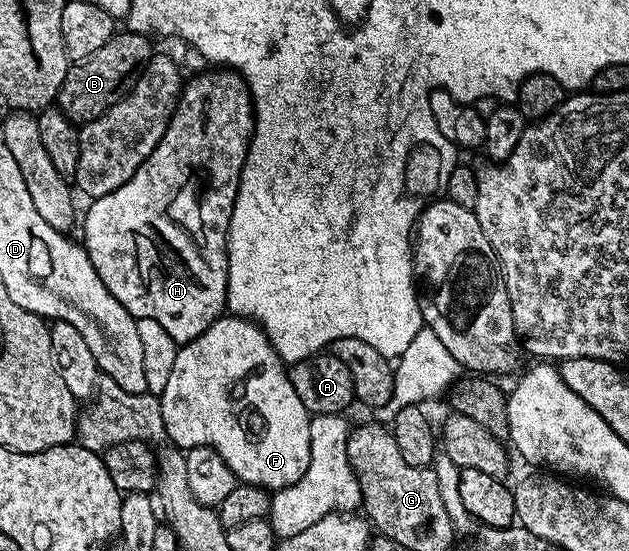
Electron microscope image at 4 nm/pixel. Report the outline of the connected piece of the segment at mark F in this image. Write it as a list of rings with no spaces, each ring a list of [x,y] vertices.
[[[222,314],[207,330],[203,330],[203,334],[199,334],[199,338],[195,338],[190,344],[180,345],[175,358],[175,367],[171,370],[171,378],[159,399],[163,410],[165,435],[170,445],[182,450],[214,448],[219,454],[219,458],[223,458],[223,462],[227,462],[227,466],[231,466],[231,470],[237,475],[240,483],[254,484],[266,490],[286,488],[295,482],[299,482],[299,478],[303,478],[311,458],[311,430],[309,429],[311,413],[303,406],[303,402],[299,402],[299,394],[289,377],[286,361],[282,359],[281,353],[273,349],[264,328],[260,324],[247,320],[244,316]]]

